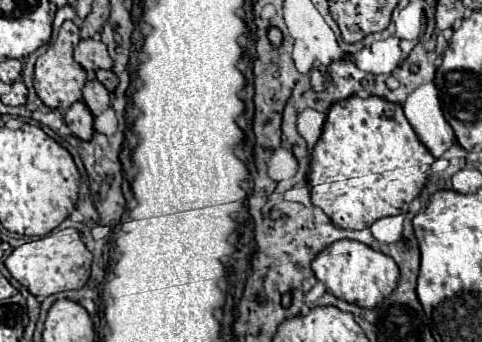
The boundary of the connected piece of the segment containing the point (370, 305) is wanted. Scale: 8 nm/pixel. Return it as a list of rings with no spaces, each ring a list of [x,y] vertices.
[[[350,239],[336,241],[318,253],[318,257],[312,261],[312,271],[316,279],[326,285],[328,293],[364,309],[374,309],[380,301],[384,301],[396,289],[400,277],[398,265],[392,257]]]

